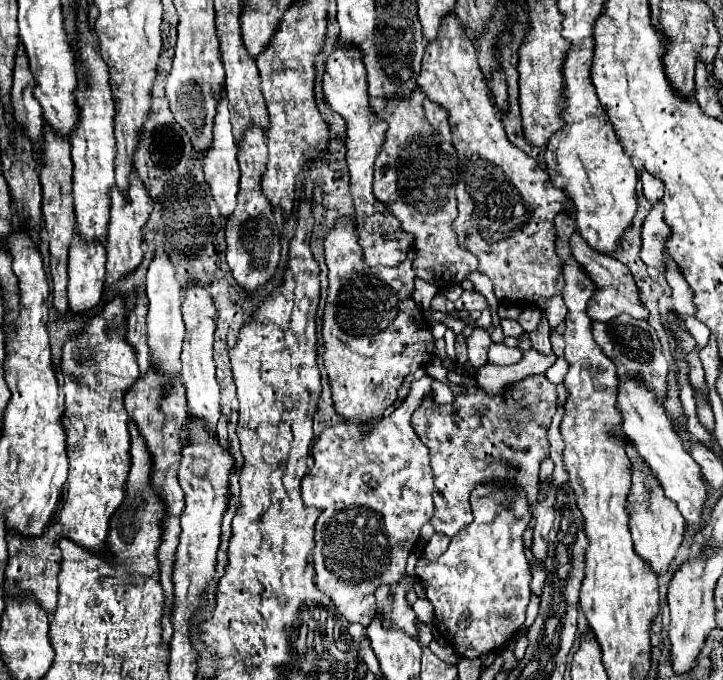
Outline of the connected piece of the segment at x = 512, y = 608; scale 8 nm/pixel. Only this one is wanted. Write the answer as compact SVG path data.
M509 478L481 482L471 490L471 508L473 522L451 538L449 548L431 562L421 556L415 566L415 574L433 604L439 634L465 658L501 650L525 622L531 594L523 532L533 516L525 492L515 488Z

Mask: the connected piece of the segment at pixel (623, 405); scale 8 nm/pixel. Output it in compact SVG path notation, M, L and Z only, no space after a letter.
M625 378L619 380L619 392L617 392L617 410L621 412L621 430L623 434L635 444L637 452L649 462L651 470L659 478L665 496L677 504L683 518L689 526L701 530L701 510L705 502L705 484L701 480L701 468L691 458L683 442L679 440L677 432L671 426L671 418L667 416L665 408L657 402L657 394L649 390L649 386L637 378Z

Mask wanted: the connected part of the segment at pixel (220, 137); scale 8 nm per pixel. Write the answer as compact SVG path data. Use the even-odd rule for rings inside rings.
M225 90L221 92L221 100L217 102L217 114L213 118L213 144L203 154L203 172L205 172L205 180L211 186L211 194L217 202L221 214L229 216L235 208L235 198L237 198L237 192L239 192L239 166L237 166L237 144L235 144L235 138L233 138L233 132L231 132Z

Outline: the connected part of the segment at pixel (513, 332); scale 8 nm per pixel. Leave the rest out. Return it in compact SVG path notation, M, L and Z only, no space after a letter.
M501 320L501 326L503 326L503 334L505 334L505 336L513 336L513 338L517 338L517 336L523 334L521 324L519 324L517 320Z

